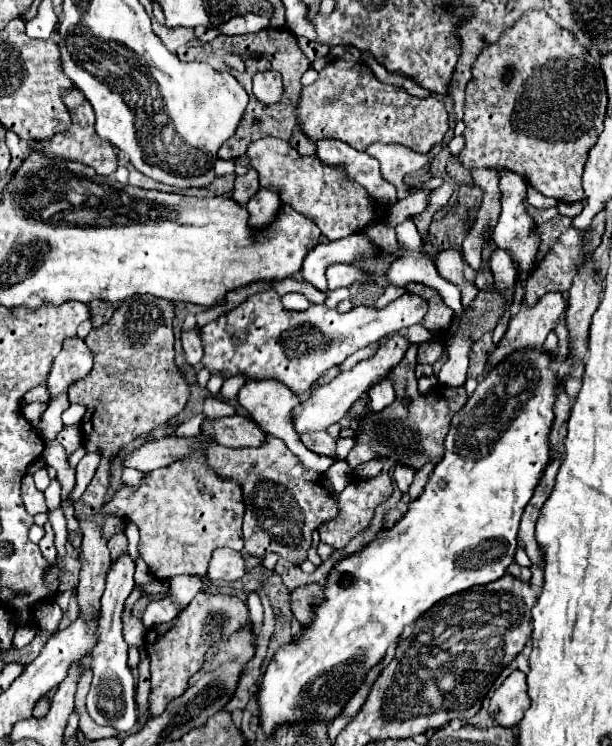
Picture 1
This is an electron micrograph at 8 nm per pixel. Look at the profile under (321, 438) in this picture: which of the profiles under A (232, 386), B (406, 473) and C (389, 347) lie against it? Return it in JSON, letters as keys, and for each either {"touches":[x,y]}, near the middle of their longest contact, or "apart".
{"A":"apart","B":"apart","C":{"touches":[311,431]}}

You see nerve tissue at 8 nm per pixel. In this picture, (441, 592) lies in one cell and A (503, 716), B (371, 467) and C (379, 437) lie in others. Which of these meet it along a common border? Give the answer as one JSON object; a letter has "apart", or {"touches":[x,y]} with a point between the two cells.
{"A":"apart","B":"apart","C":{"touches":[447,431]}}

